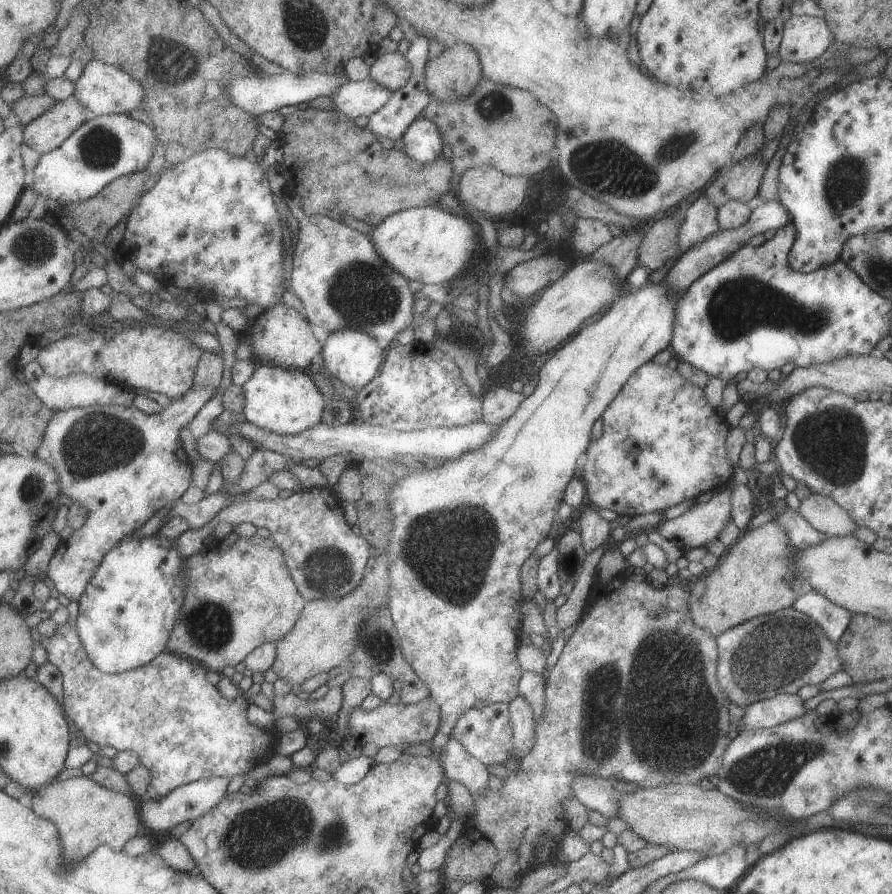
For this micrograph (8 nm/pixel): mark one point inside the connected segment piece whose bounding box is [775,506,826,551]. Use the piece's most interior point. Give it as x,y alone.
801,534

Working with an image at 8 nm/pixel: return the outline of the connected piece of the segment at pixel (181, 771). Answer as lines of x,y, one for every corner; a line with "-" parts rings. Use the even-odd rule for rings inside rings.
65,623
58,625
57,632
50,637
42,637
41,644
47,652
47,660
55,665
62,674
63,678
63,698
62,704
64,705
65,712
67,713
68,720
72,722
76,728
82,732
87,742
94,742
101,746
112,746
117,751
133,751
139,754
141,762
145,765
152,774
152,783
149,787
149,795
145,800
149,798
161,798
168,792
171,792
178,786
189,784
201,779
213,777
227,777
229,780
233,780
235,776
243,776
247,772
251,772
255,766
258,765
260,759
266,756
268,751
275,750
275,742
277,734
281,734
284,729
276,729
273,731
269,729
259,728
255,724
249,722
247,718
247,710
249,710
249,701
247,694
239,692
238,695
232,699
231,697
225,697
221,694
221,690
217,688
217,685
211,684
207,680
207,668
203,666
199,661
185,658
183,655
173,653
169,650
163,651
159,656
156,656
151,663
146,664
144,667
133,669
132,671
125,671
124,673
109,674
103,672
92,661
92,657
89,656
84,642
81,640
79,629
76,625
71,623

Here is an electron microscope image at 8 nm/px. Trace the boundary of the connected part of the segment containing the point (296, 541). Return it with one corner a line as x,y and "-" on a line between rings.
331,486
306,489
287,498
245,499
221,509
206,525
198,529
187,529
177,538
180,553
190,557
203,551
215,536
219,523
236,526
242,522
251,522
258,528
265,527
272,532
272,537
285,551
297,588
305,599
341,598
362,583
368,560
372,558
372,544
365,535
361,532
357,534
351,528
341,503
341,498

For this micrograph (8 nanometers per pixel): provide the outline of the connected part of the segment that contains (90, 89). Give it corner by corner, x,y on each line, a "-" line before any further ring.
93,58
85,65
81,78
76,82
74,95
95,115
127,115
140,108
146,97
146,90
139,80
124,69

